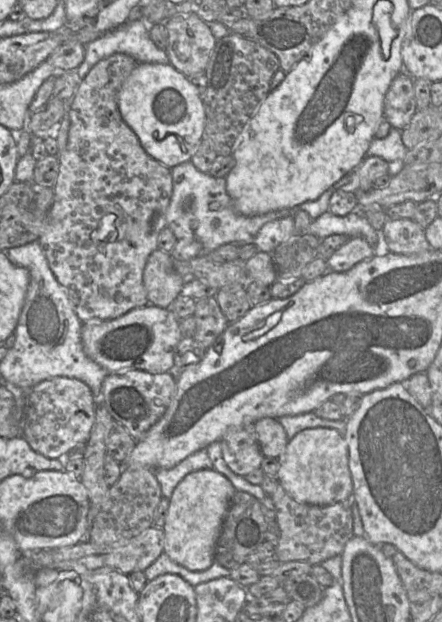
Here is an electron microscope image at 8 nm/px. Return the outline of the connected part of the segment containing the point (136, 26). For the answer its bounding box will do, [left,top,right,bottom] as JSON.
[76,16,169,82]

